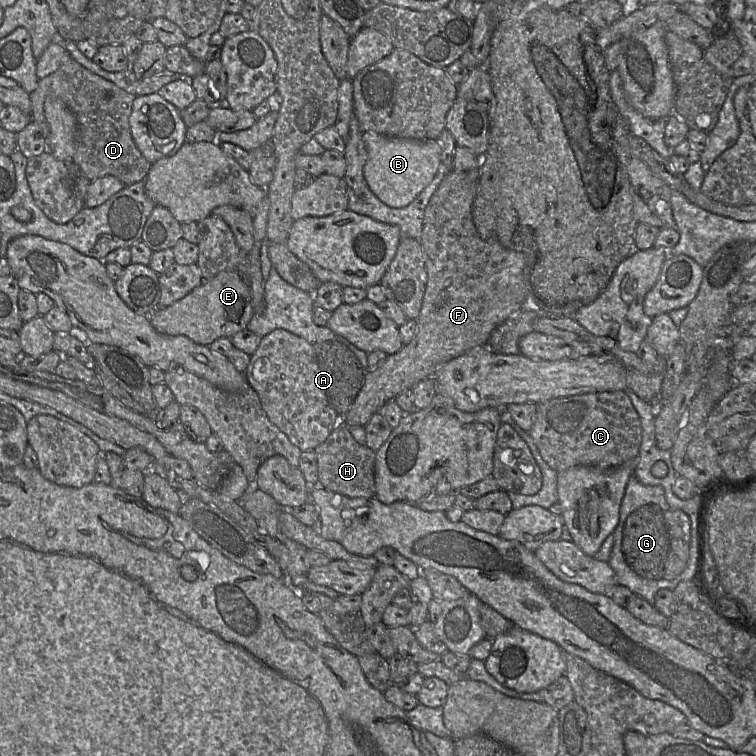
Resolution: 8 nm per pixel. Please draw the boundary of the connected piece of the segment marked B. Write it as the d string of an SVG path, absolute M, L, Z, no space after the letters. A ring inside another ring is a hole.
M363 131L362 139L367 152L364 179L370 191L389 207L401 208L410 204L439 169L441 145L438 139L399 138L374 131Z

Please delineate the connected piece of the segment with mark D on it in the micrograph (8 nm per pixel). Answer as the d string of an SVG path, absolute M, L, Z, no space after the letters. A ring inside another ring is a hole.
M73 59L63 63L54 73L39 79L37 88L29 94L31 119L44 128L45 140L47 123L44 101L47 96L60 98L75 115L78 135L73 163L79 173L90 181L107 175L114 176L126 186L144 181L152 163L137 148L129 124L133 102L137 96L92 73Z

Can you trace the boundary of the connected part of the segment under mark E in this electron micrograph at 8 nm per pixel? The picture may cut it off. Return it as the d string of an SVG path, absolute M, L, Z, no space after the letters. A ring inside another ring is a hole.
M223 271L192 290L172 305L150 313L149 320L157 332L184 335L197 344L208 346L220 337L231 338L246 329L255 311L251 289L236 271Z

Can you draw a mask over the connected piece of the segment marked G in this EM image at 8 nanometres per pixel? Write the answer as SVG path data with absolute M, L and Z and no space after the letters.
M655 504L641 507L627 516L622 531L627 563L638 575L650 580L676 579L686 568L690 558L691 520L680 509L665 514Z

